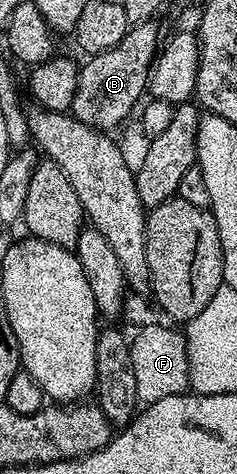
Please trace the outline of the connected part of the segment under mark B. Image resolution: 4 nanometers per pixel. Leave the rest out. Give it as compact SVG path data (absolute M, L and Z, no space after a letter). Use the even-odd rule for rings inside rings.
M136 22L129 27L118 46L96 56L88 56L80 70L71 115L86 126L111 133L112 128L118 127L131 114L132 107L134 112L141 103L140 95L145 95L148 77L161 44L162 36L160 40L160 32L152 22Z

